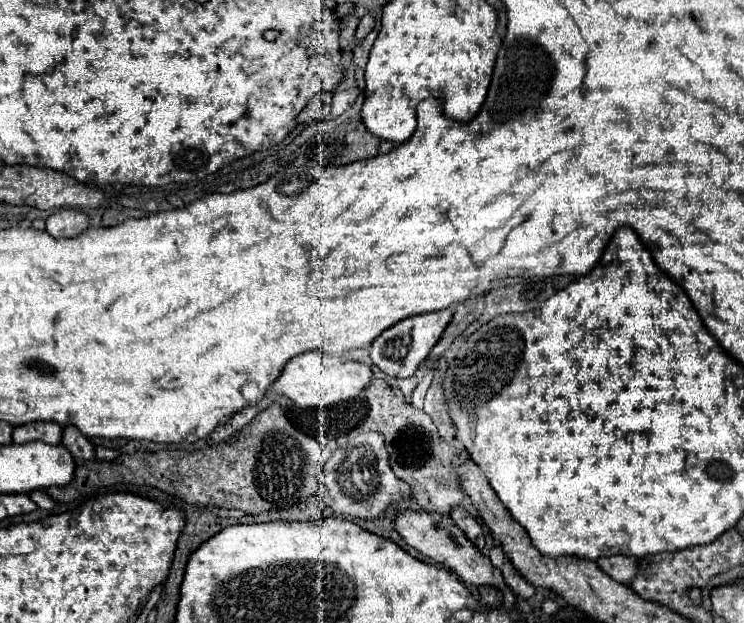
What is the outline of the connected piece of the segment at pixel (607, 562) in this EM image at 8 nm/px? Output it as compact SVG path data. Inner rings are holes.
M630 555L600 557L596 563L598 563L600 569L602 569L604 573L608 573L614 581L620 581L620 583L626 583L626 585L630 585L630 581L634 579L636 569L638 569L638 559L636 559L636 557L630 557Z

